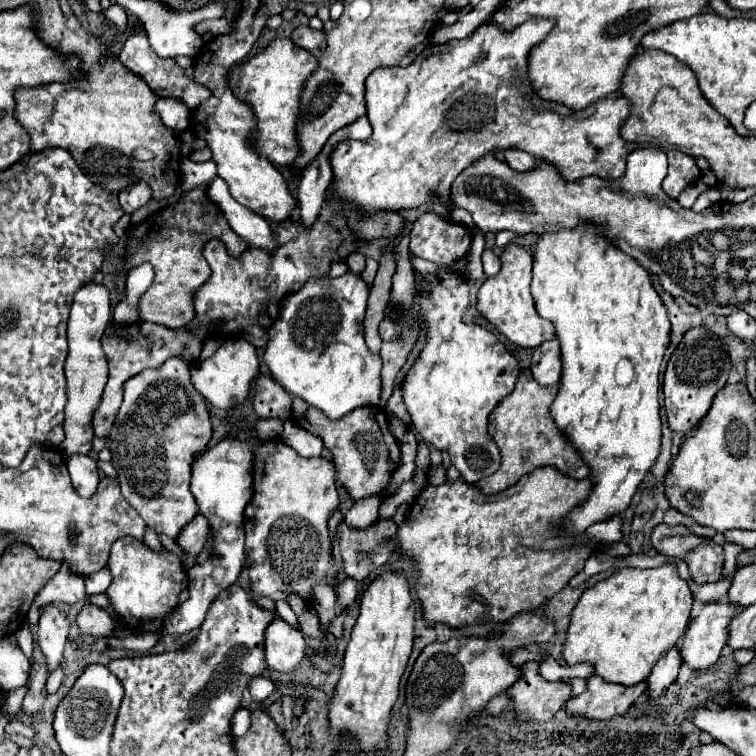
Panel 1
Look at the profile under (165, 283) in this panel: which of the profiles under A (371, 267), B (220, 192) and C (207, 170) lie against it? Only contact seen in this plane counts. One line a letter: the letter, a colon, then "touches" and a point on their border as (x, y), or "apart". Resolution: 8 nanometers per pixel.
A: apart
B: touches (225, 217)
C: touches (195, 186)

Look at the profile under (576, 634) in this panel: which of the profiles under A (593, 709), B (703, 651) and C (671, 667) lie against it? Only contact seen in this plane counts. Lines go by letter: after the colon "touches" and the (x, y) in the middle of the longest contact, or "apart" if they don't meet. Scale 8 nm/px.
A: touches (618, 683)
B: touches (685, 632)
C: touches (659, 659)

